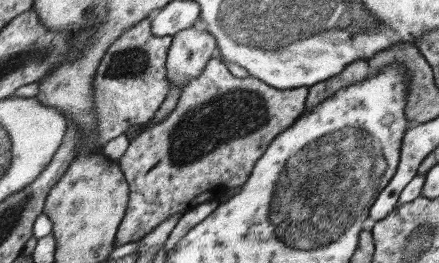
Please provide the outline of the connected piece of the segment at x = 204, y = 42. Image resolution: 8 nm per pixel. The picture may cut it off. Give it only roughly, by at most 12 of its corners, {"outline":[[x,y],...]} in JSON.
{"outline":[[192,26],[173,36],[166,59],[170,89],[200,75],[216,40]]}

